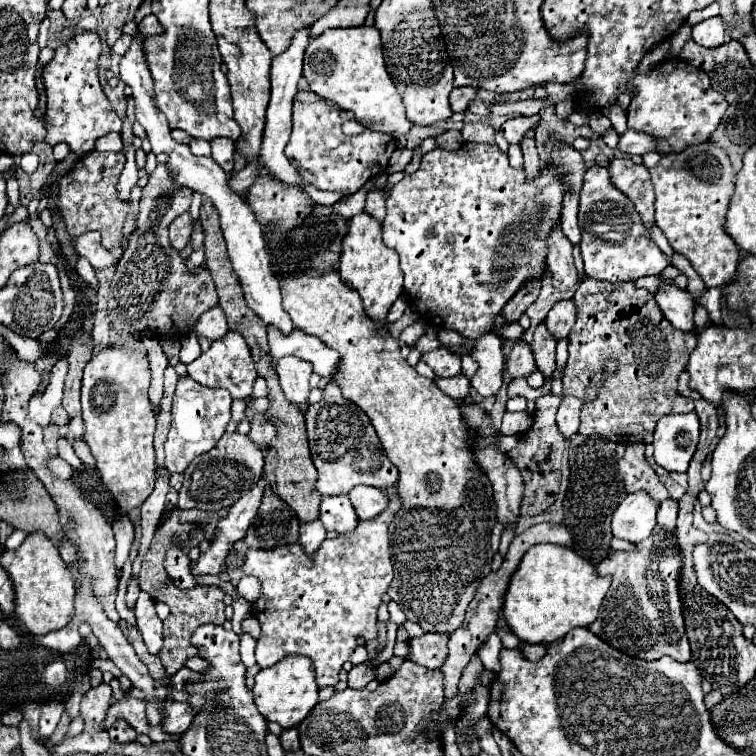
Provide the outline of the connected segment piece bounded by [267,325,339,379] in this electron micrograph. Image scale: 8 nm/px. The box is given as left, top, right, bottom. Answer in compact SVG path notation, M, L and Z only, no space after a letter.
M267 325L267 339L269 339L269 357L271 357L271 367L277 369L279 359L283 357L299 357L305 361L313 363L315 373L321 377L331 379L335 373L335 365L339 363L339 353L323 345L313 335L307 335L299 329L293 329L289 335L279 331L273 325Z

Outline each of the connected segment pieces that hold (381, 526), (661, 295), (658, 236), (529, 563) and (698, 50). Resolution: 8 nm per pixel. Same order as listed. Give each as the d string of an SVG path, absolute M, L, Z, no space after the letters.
M395 487L387 489L387 495L391 499L389 509L379 513L375 519L359 521L359 529L355 529L355 533L339 535L335 539L325 539L323 545L319 547L319 553L313 559L303 555L299 543L277 547L271 551L263 551L263 549L247 551L241 569L245 575L253 575L261 581L261 597L251 607L253 615L261 623L261 637L257 639L257 649L255 649L259 667L271 667L287 655L305 655L313 661L319 687L337 685L343 663L349 659L353 649L361 643L359 637L365 641L377 637L377 627L375 627L377 607L381 605L381 597L385 595L393 579L387 527L399 509L397 489Z
M659 275L659 289L653 293L659 309L669 319L669 323L683 331L693 331L693 307L695 301L687 289L679 289L673 279L665 279Z
M653 225L653 229L649 231L649 235L651 235L651 239L665 251L665 255L669 255L669 259L671 259L671 255L673 255L673 249L671 249L671 245L669 245L669 241L667 241L667 237L663 235L663 231L657 227L657 225Z
M533 545L513 573L503 597L503 617L521 643L555 643L575 627L595 621L611 579L599 577L595 567L573 549L561 545Z
M731 39L719 47L701 47L695 41L687 41L685 47L679 53L681 59L685 59L687 63L703 69L709 79L711 79L711 87L715 91L719 91L721 95L725 95L725 99L729 103L747 103L751 101L751 97L755 95L755 71L753 71L753 63L749 61L743 45L737 39Z

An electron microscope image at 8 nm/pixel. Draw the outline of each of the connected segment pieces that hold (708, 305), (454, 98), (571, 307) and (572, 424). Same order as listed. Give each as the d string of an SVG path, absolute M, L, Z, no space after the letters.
M705 289L697 299L699 305L703 305L709 311L709 317L713 323L721 323L721 311L719 311L719 301L721 301L721 289Z
M455 87L451 91L451 109L453 111L465 111L467 105L471 103L471 99L475 97L477 89L471 89L471 87Z
M573 299L557 301L547 313L547 327L551 329L551 333L555 333L555 339L567 337L573 323L575 323L575 301Z
M563 397L561 399L559 411L557 411L557 427L565 439L569 439L573 433L577 433L579 411L581 411L581 401L577 397Z

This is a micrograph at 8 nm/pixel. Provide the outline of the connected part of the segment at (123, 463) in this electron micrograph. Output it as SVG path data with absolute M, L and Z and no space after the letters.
M109 347L85 365L81 385L81 407L85 443L97 463L103 485L111 491L123 511L141 507L155 483L155 413L149 403L149 363L141 349L125 351Z

